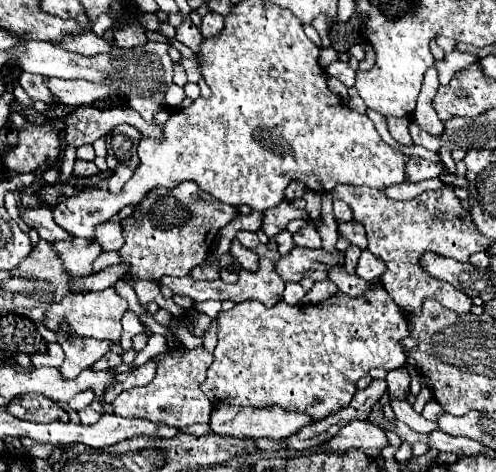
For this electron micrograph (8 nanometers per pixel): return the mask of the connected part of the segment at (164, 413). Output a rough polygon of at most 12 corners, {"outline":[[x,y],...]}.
{"outline":[[169,353],[149,385],[113,401],[121,417],[183,429],[209,423],[213,355]]}

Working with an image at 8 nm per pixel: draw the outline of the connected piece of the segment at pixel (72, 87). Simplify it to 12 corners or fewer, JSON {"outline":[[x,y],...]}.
{"outline":[[45,79],[61,103],[81,107],[105,99],[115,83]]}

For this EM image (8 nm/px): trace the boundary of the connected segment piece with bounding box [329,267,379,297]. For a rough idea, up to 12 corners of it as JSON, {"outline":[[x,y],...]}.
{"outline":[[343,267],[329,271],[341,293],[355,297],[379,281],[363,281]]}

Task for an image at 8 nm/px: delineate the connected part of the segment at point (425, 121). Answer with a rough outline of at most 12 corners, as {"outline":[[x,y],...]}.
{"outline":[[435,67],[425,73],[415,121],[431,135],[441,135],[433,97],[439,87]]}

